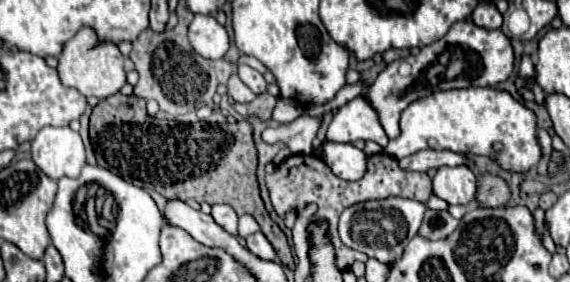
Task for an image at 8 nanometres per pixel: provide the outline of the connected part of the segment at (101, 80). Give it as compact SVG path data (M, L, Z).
M82 28L70 42L66 42L62 54L58 56L58 74L62 78L64 86L76 88L86 98L96 96L100 100L110 98L112 94L120 92L120 88L126 84L126 72L124 72L124 56L120 54L118 46L114 44L100 44L94 30Z

